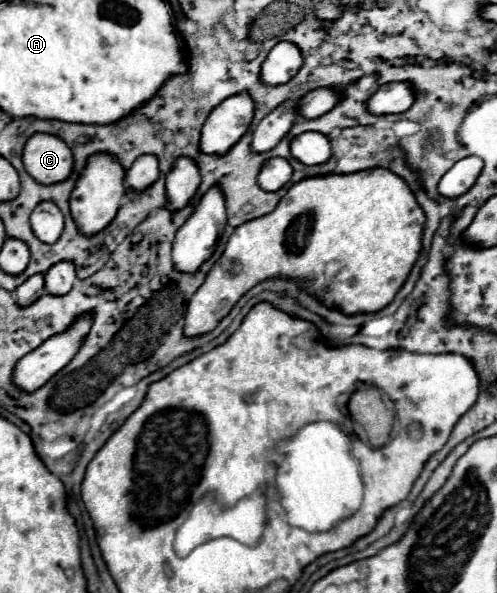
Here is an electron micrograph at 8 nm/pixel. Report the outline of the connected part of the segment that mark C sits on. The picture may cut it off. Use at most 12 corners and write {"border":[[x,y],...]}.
{"border":[[52,134],[24,146],[24,168],[40,184],[72,172],[72,152]]}

